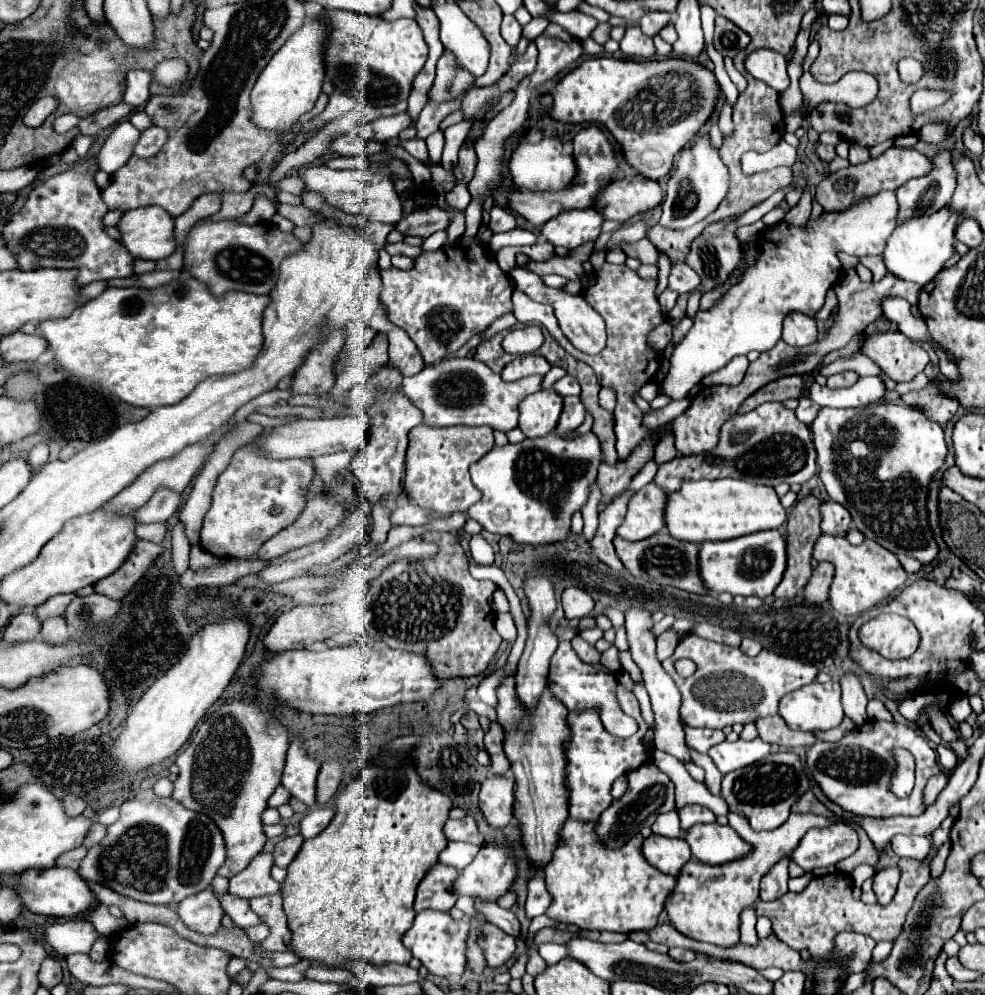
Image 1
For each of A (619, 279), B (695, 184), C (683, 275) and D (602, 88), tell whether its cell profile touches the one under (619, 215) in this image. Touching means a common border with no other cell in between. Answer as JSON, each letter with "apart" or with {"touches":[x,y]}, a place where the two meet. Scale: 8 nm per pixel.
{"A":"apart","B":{"touches":[663,195]},"C":"apart","D":{"touches":[648,177]}}

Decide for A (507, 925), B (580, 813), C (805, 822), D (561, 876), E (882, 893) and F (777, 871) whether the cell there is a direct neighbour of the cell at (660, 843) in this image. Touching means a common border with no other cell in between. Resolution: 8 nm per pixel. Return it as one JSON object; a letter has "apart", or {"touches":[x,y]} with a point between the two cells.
{"A":"apart","B":"apart","C":{"touches":[682,865]},"D":{"touches":[651,864]},"E":"apart","F":"apart"}

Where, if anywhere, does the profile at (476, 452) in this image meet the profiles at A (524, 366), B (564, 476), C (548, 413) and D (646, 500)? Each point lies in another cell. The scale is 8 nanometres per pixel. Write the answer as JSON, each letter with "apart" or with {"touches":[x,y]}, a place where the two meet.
{"A":"apart","B":{"touches":[472,481]},"C":"apart","D":"apart"}

